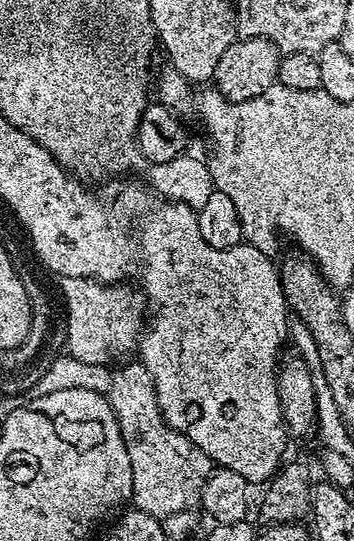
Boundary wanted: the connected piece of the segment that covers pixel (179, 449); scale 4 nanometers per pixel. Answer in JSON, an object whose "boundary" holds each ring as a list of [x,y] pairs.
{"boundary":[[[62,356],[42,372],[41,379],[30,388],[28,397],[51,396],[53,392],[64,392],[66,388],[87,388],[87,392],[99,392],[99,396],[103,396],[115,412],[115,420],[131,460],[132,505],[164,520],[167,516],[189,510],[200,503],[207,480],[213,475],[215,463],[202,450],[195,449],[187,435],[175,432],[165,423],[159,400],[155,396],[151,372],[147,372],[141,361],[129,361],[114,366],[100,366],[83,364],[83,360]]]}

